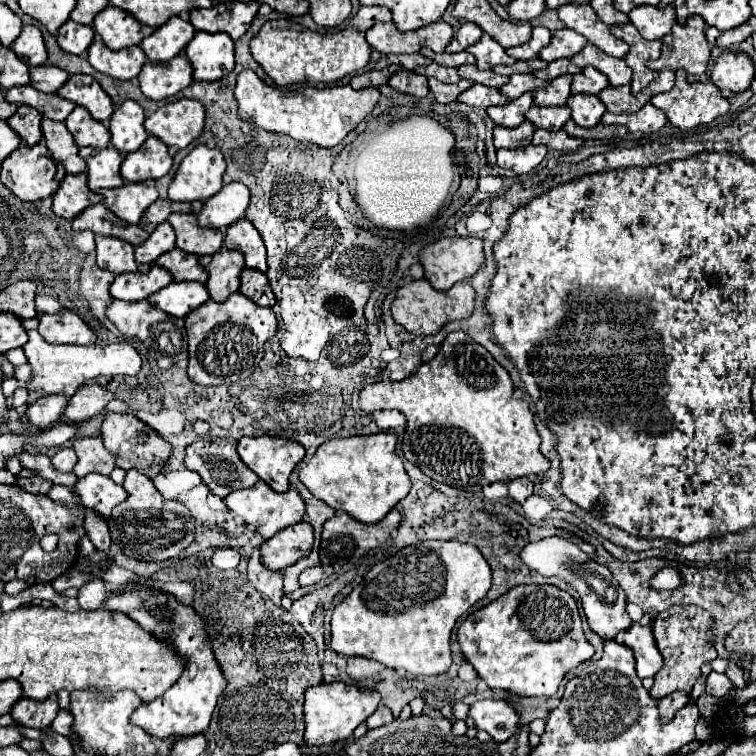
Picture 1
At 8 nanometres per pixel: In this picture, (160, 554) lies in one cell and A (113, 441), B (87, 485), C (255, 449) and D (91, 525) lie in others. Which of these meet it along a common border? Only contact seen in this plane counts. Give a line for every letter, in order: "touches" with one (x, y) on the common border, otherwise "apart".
A: touches (140, 472)
B: touches (119, 503)
C: apart
D: touches (109, 531)

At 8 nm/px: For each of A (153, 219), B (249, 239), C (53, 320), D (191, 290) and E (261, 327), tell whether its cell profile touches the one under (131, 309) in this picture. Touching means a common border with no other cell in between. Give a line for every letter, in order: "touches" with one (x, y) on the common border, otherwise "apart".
A: apart
B: apart
C: apart
D: touches (163, 311)
E: touches (187, 337)

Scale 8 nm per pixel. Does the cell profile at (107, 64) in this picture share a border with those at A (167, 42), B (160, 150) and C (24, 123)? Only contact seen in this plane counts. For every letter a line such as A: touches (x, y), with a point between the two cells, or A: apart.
A: touches (143, 51)
B: apart
C: apart

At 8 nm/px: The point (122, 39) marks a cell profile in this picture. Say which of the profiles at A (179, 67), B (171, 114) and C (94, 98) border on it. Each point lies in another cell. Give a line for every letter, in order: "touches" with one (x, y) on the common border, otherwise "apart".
A: apart
B: apart
C: apart

